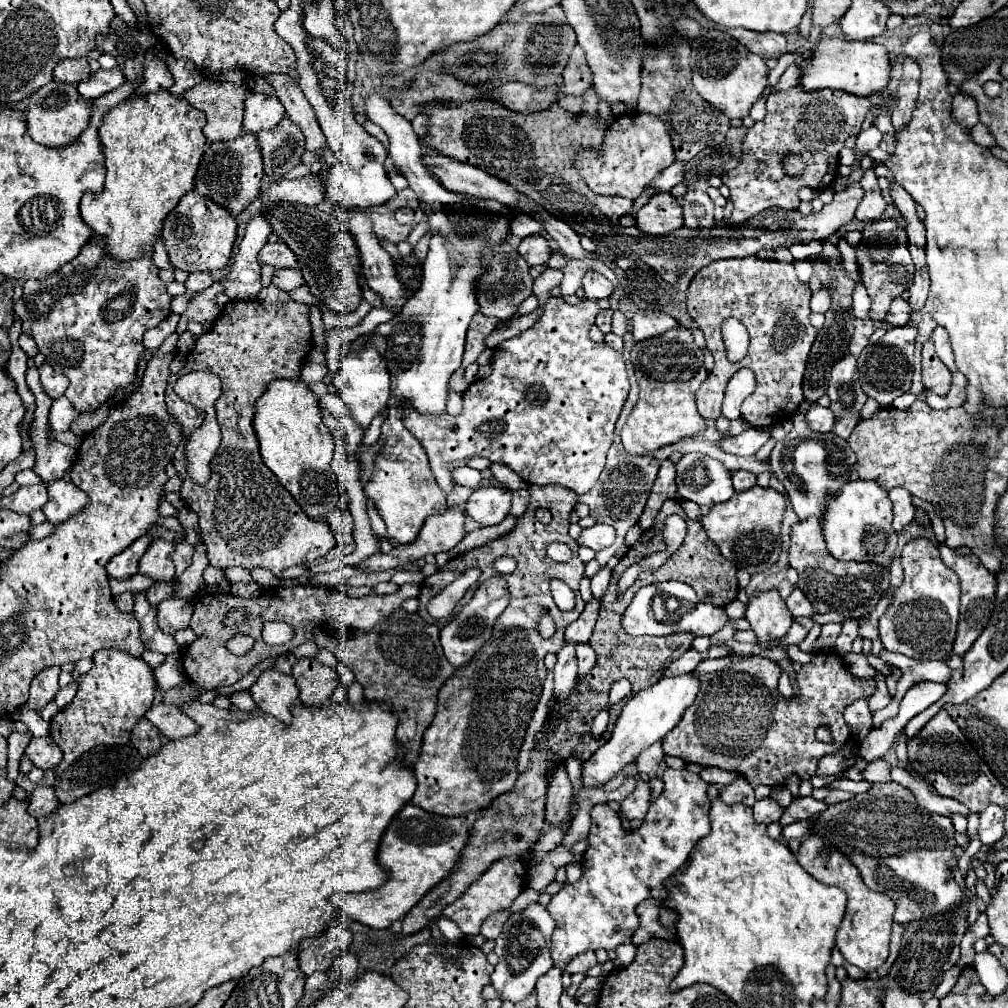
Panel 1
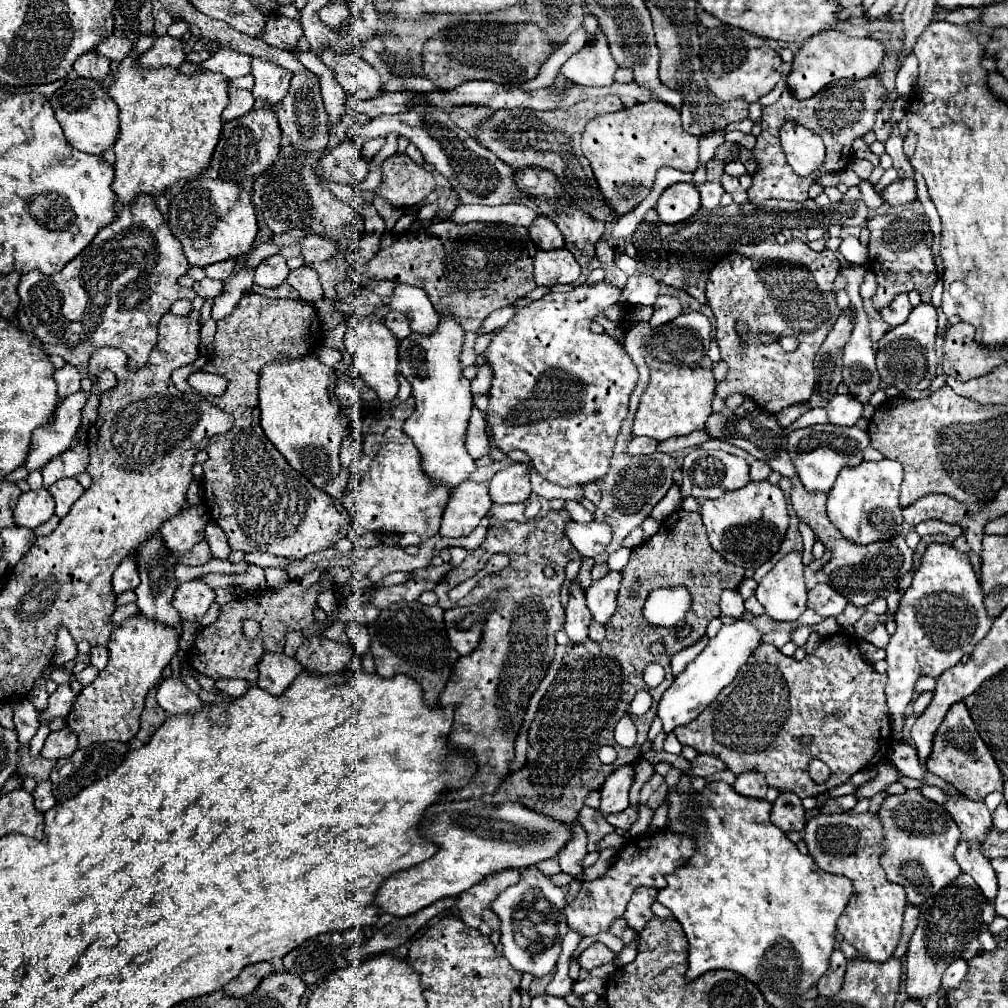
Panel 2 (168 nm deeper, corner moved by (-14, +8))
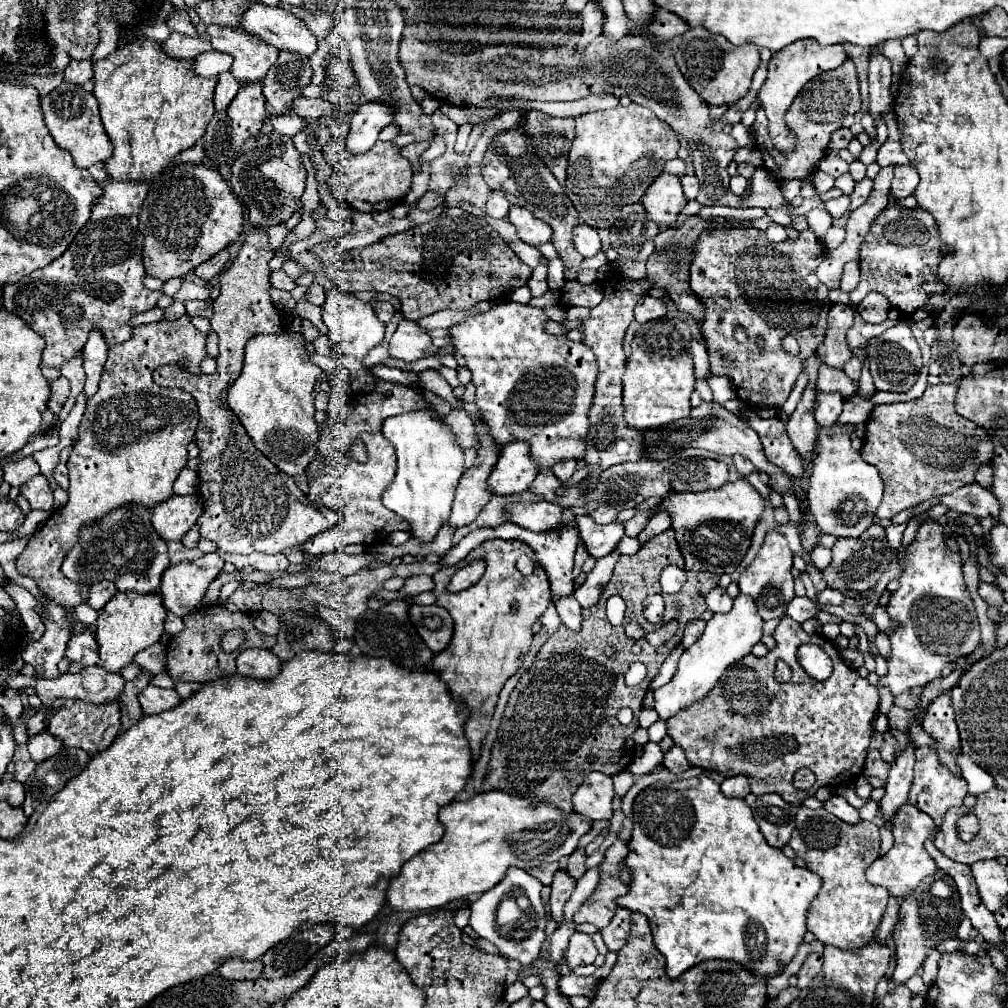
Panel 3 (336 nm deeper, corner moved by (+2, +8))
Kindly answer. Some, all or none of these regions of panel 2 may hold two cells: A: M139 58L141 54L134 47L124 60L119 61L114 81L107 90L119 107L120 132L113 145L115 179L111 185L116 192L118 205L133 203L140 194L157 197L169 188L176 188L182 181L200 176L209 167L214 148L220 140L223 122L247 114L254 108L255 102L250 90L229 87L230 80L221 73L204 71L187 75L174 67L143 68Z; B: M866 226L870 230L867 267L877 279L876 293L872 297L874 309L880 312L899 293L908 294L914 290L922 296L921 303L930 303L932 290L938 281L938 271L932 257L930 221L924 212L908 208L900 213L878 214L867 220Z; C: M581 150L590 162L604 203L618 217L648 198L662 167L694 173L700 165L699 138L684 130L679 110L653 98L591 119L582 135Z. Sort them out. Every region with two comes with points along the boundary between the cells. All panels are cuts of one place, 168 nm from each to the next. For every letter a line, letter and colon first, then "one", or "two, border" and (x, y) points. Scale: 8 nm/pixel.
A: two, border (229, 87), (228, 103), (221, 113), (223, 121)
B: one
C: one

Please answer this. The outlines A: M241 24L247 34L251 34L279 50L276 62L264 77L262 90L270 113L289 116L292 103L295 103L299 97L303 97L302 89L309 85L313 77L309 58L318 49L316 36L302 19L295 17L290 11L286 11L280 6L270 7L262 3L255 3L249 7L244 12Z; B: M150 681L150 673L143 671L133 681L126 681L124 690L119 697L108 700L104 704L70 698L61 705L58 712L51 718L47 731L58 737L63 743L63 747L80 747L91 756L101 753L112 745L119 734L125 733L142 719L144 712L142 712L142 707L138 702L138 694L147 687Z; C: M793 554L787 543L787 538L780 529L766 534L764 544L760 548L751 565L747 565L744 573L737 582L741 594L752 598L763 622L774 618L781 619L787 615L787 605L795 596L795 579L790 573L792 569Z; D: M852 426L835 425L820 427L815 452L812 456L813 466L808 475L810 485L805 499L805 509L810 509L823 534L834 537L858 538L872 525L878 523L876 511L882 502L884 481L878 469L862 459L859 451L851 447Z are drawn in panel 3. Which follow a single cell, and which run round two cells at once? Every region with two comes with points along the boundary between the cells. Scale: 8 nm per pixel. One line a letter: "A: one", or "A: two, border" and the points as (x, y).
A: two, border (279, 51), (287, 50), (308, 59)
B: two, border (117, 698), (120, 712), (119, 733)
C: one
D: one

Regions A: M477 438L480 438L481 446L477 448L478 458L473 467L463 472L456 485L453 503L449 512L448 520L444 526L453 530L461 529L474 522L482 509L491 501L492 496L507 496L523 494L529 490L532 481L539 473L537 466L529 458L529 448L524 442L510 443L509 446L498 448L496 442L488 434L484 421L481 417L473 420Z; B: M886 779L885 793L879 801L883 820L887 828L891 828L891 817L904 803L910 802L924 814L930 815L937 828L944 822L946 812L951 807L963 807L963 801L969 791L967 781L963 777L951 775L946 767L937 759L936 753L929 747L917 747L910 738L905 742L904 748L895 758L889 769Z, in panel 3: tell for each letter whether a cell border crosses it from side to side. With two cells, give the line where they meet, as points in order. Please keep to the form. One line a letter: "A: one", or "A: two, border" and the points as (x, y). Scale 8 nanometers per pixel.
A: two, border (499, 448), (496, 461), (486, 479), (486, 488), (492, 495)
B: two, border (917, 747), (914, 751), (915, 760), (912, 767), (912, 781), (907, 794), (907, 801)

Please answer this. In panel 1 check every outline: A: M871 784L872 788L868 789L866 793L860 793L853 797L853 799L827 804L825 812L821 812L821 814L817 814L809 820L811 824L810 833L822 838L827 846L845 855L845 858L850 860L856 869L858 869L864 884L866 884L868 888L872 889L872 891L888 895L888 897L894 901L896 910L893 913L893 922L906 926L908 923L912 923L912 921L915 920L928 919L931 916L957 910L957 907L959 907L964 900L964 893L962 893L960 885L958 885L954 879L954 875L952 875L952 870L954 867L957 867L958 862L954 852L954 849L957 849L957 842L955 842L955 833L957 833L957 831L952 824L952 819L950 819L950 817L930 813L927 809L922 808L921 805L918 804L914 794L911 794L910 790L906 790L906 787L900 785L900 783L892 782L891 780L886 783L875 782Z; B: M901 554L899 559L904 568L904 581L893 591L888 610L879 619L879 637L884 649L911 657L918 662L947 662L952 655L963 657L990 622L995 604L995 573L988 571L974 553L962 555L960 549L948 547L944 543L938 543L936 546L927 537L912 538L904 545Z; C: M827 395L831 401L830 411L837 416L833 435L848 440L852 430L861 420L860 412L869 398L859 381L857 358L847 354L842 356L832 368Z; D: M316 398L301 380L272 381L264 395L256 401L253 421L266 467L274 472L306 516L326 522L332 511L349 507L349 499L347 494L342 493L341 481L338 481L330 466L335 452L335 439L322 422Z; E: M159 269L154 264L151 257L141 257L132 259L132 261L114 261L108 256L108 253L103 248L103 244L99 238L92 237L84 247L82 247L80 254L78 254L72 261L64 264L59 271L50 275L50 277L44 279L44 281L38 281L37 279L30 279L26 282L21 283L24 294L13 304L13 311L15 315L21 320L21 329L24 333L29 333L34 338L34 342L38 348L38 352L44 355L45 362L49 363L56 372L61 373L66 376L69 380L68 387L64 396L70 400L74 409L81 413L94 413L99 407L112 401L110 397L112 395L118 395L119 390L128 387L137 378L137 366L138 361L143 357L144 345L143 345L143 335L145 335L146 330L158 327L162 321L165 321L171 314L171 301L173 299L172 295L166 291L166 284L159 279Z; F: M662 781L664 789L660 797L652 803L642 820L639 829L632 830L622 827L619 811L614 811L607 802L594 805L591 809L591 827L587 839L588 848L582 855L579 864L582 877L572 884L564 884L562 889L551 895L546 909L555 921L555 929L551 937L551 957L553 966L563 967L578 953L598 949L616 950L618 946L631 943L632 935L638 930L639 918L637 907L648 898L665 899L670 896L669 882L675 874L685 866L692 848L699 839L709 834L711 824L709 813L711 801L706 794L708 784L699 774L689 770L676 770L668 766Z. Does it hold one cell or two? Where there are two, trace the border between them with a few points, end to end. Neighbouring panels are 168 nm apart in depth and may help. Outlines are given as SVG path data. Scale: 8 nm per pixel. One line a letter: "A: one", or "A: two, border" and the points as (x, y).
A: one
B: two, border (937, 546), (941, 560), (957, 577), (960, 589), (958, 622), (951, 648), (945, 659)
C: one
D: one
E: one
F: one

